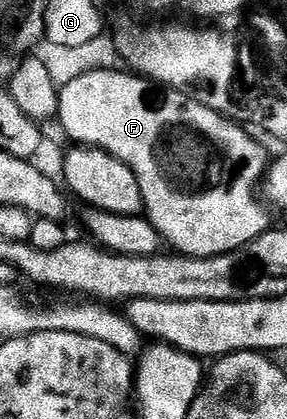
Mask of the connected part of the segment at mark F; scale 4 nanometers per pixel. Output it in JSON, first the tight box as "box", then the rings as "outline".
{"box":[56,69,271,257],"outline":[[[117,69],[92,70],[90,73],[79,75],[77,79],[66,85],[60,86],[56,120],[61,121],[63,127],[67,127],[70,142],[80,143],[82,146],[94,149],[102,149],[104,153],[109,153],[115,159],[119,159],[136,175],[141,188],[144,216],[148,217],[150,223],[155,227],[155,231],[161,236],[162,242],[168,248],[170,245],[173,248],[170,250],[176,251],[178,254],[186,257],[218,257],[224,253],[236,253],[244,245],[254,241],[256,237],[268,233],[271,228],[270,210],[267,208],[266,202],[259,196],[259,186],[267,173],[267,160],[265,161],[265,149],[252,137],[254,134],[246,131],[238,122],[229,120],[221,113],[216,113],[210,105],[202,103],[196,96],[190,95],[188,92],[162,87],[132,71],[121,72]]]}

